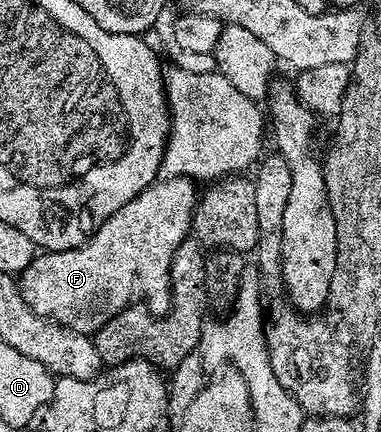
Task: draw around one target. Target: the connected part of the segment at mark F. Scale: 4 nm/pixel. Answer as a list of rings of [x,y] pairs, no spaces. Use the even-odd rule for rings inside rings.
[[[187,177],[162,181],[130,199],[76,249],[37,255],[18,277],[28,305],[49,321],[89,335],[133,303],[143,303],[157,315],[167,314],[172,307],[172,260],[180,244],[189,240],[198,192]]]

